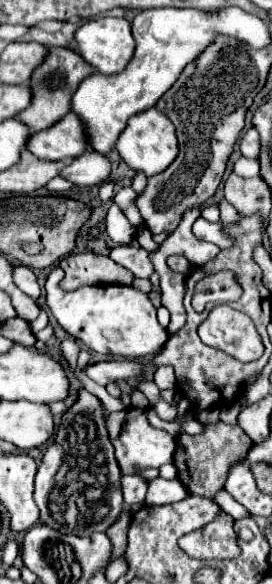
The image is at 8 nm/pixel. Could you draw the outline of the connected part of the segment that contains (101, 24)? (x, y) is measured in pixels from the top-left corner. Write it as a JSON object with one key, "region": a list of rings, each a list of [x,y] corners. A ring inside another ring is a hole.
{"region":[[[100,17],[84,23],[76,31],[76,41],[80,55],[104,75],[124,71],[136,47],[130,23],[118,17]]]}

